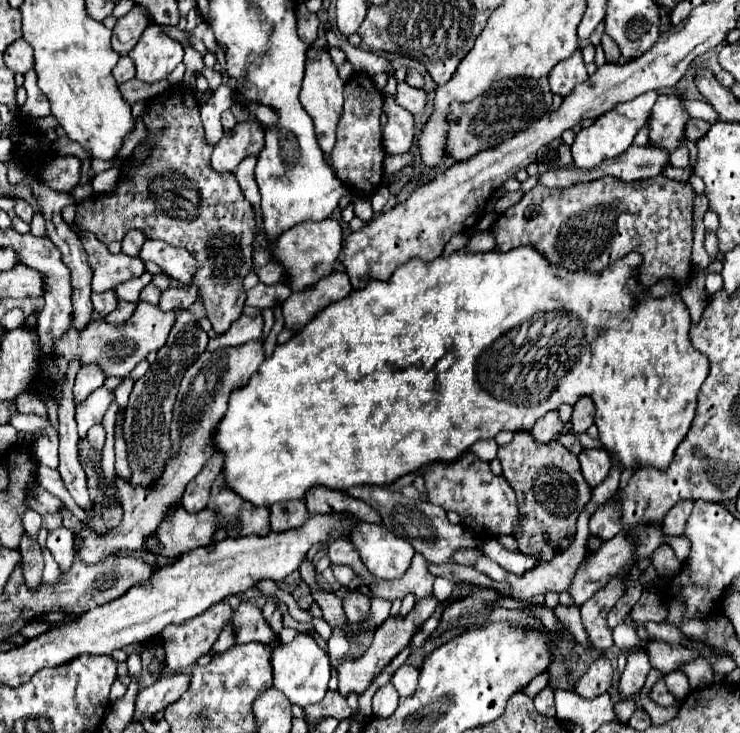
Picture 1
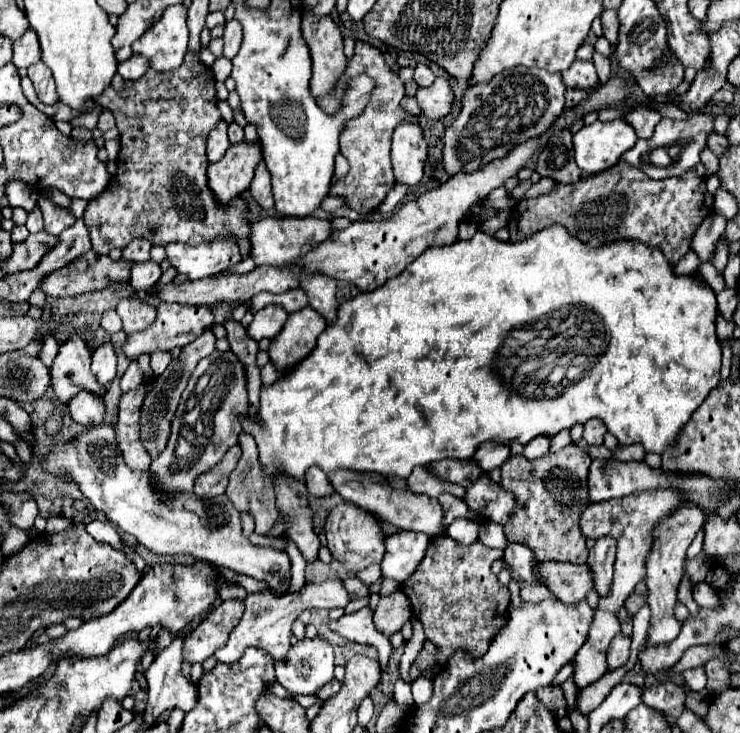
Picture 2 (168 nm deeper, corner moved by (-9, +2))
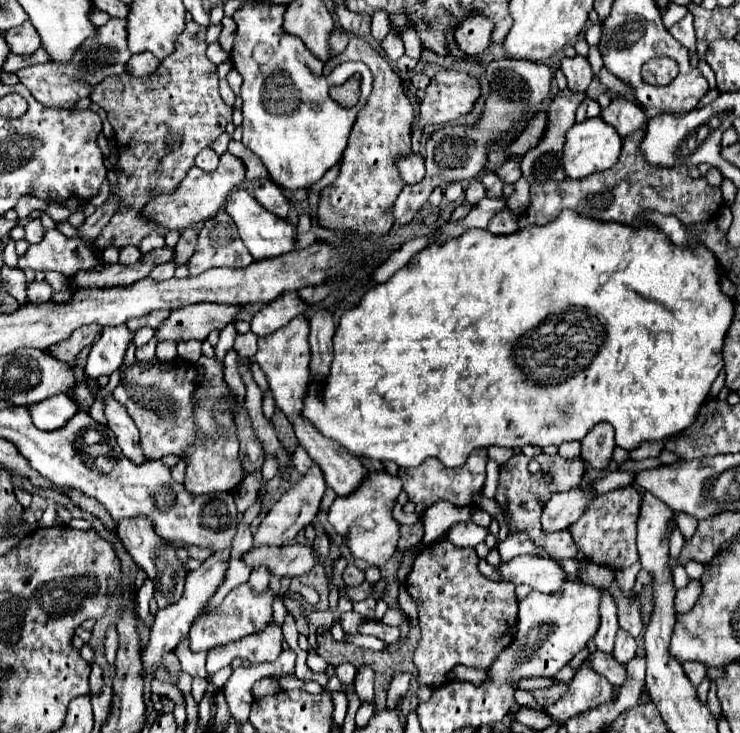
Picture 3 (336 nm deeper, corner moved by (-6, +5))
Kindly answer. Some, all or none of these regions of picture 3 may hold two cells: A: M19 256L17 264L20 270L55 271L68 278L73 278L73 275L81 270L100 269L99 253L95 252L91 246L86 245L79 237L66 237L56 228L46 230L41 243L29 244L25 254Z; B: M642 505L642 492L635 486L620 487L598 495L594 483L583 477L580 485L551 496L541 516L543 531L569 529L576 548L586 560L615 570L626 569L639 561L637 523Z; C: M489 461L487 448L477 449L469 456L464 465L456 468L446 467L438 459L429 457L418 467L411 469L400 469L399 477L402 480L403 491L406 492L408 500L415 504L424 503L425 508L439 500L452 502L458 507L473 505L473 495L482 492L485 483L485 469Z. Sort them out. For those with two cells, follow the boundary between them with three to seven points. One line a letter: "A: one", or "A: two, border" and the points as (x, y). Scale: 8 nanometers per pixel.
A: one
B: two, border (598, 496), (584, 508), (581, 515), (569, 525), (569, 528)
C: one

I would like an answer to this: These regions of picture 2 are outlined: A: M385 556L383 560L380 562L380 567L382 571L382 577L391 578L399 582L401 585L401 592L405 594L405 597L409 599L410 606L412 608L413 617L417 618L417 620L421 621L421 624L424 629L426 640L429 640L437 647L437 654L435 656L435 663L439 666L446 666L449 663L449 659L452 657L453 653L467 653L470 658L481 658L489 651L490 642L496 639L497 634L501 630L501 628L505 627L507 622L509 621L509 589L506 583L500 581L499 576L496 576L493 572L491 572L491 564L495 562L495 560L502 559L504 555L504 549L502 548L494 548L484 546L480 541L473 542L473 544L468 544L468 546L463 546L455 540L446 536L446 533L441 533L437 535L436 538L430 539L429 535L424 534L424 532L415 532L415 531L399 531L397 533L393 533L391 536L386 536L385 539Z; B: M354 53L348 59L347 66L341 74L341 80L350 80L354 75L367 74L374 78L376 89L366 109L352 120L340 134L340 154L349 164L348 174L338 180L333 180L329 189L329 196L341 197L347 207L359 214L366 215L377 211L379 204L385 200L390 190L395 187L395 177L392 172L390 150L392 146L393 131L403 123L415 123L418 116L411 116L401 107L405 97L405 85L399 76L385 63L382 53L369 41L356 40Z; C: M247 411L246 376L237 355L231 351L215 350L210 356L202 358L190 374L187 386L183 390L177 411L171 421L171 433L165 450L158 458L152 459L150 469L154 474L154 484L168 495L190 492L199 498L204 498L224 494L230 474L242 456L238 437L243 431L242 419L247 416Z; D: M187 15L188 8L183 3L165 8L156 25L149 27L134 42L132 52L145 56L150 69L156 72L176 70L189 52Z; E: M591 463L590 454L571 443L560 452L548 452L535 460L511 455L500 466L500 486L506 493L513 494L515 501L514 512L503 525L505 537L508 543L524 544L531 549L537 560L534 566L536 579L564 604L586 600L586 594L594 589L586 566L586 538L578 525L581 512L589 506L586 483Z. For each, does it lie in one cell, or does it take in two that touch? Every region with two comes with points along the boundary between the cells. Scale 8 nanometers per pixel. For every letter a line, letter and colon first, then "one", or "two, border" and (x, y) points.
A: two, border (430, 539), (424, 556), (401, 584)
B: one
C: two, border (237, 445), (233, 445), (216, 463), (203, 471), (193, 481), (193, 492)
D: one
E: two, border (537, 561), (570, 561), (574, 564), (585, 564)

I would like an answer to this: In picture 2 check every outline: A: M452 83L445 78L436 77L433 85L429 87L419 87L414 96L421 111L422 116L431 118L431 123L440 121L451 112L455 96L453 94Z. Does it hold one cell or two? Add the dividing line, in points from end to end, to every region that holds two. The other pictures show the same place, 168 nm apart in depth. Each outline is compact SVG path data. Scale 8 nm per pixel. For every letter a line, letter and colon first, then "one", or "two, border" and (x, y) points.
A: one

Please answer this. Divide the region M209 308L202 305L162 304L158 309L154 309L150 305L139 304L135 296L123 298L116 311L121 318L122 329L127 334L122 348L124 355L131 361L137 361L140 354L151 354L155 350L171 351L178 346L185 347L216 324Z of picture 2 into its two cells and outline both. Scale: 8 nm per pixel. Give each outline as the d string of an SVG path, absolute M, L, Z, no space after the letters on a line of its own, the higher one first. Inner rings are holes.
M135 296L123 298L117 305L117 314L122 321L125 334L133 334L145 330L156 319L156 309L150 305L139 304Z
M162 304L156 309L156 319L151 326L141 332L128 334L122 348L124 355L131 361L137 361L140 354L151 354L155 350L171 351L174 348L185 347L202 336L205 330L212 329L216 324L212 311L202 305Z

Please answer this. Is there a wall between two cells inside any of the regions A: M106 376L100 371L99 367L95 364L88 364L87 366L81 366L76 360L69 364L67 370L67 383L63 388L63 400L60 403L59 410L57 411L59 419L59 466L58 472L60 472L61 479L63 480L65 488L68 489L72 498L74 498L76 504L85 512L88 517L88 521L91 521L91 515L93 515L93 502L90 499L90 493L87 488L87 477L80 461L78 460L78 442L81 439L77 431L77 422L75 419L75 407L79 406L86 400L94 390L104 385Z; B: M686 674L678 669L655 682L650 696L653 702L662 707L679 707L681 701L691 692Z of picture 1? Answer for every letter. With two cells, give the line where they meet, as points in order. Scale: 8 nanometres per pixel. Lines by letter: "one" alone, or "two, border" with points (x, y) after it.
A: two, border (81, 366), (75, 373), (71, 388), (72, 401), (76, 405)
B: two, border (662, 678), (667, 689), (680, 701)

